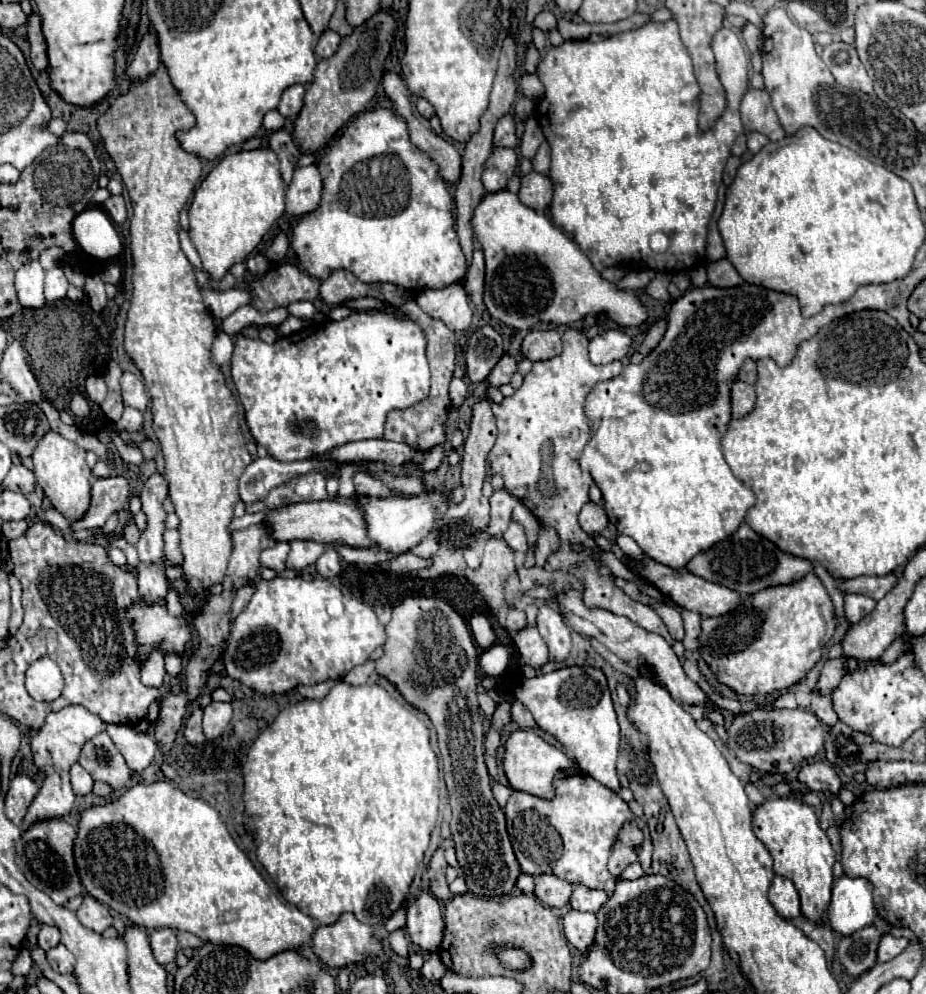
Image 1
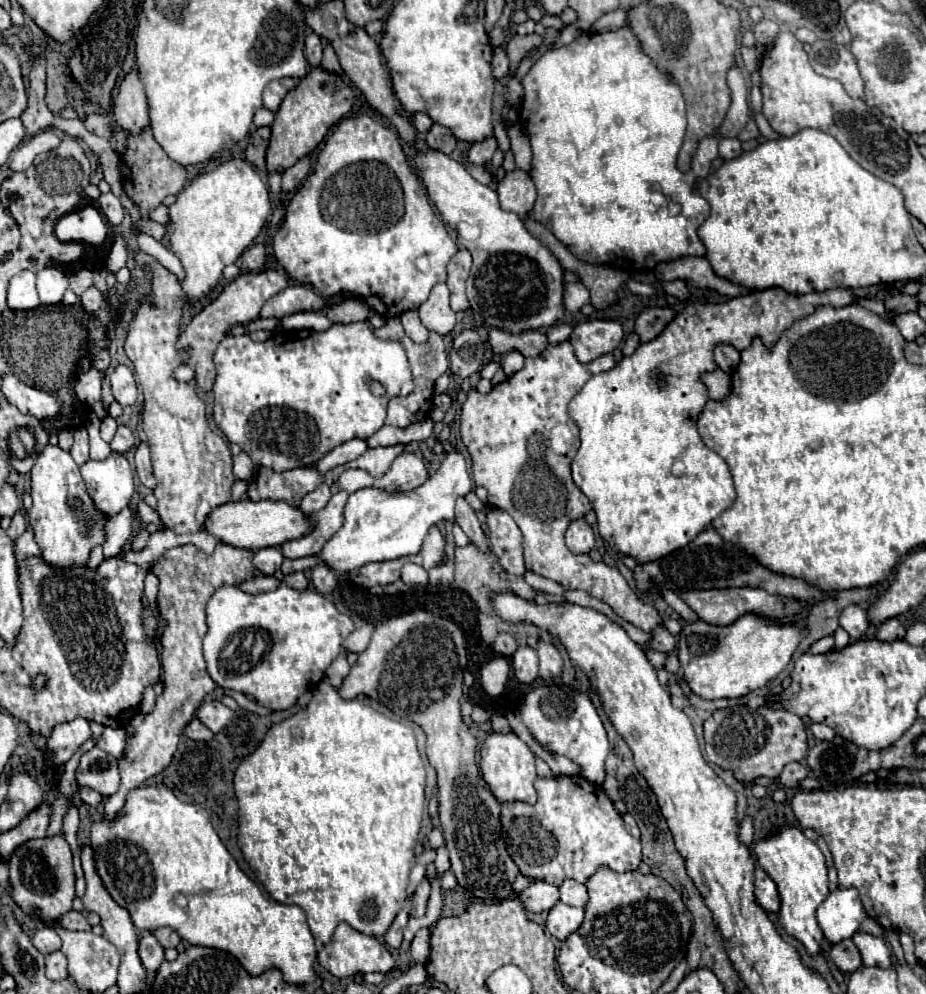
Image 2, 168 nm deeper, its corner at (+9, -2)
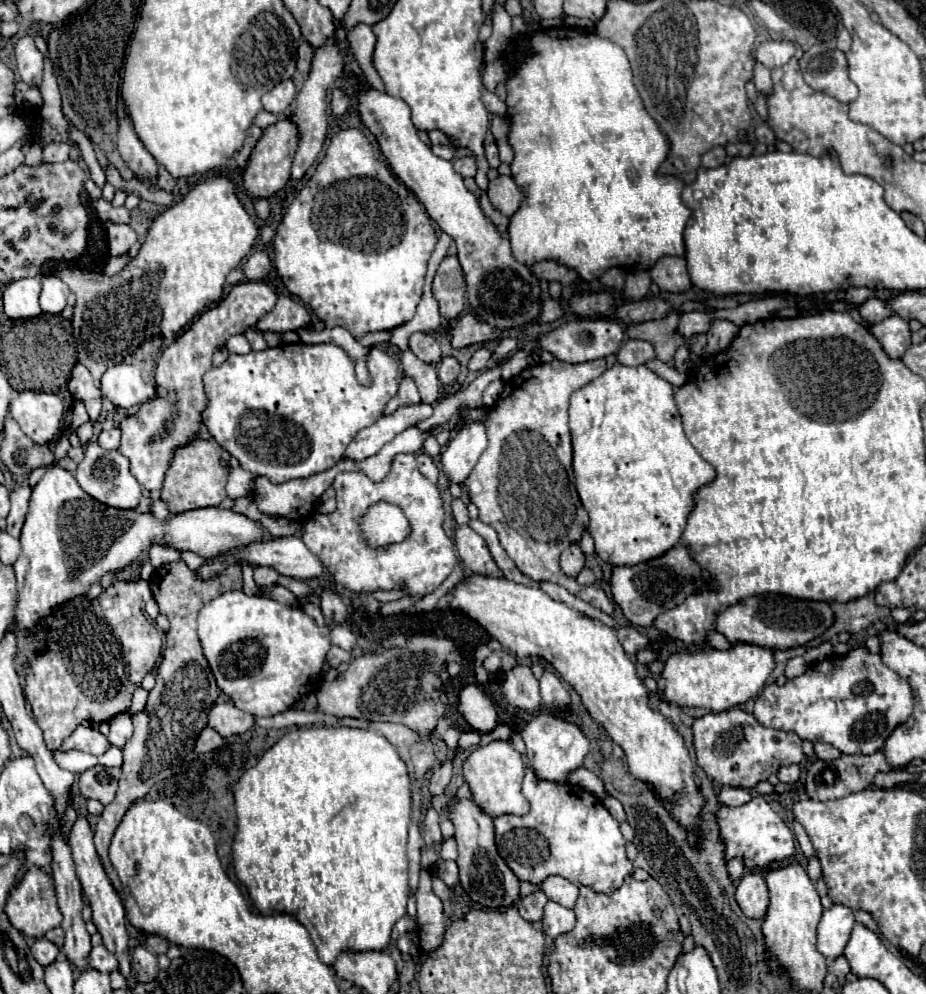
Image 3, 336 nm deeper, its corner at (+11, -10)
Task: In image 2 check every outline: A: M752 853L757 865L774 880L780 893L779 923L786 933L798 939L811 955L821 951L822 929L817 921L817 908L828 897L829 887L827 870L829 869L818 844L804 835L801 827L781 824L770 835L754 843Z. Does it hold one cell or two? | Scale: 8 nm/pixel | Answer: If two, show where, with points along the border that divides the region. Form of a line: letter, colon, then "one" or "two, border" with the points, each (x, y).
A: one

